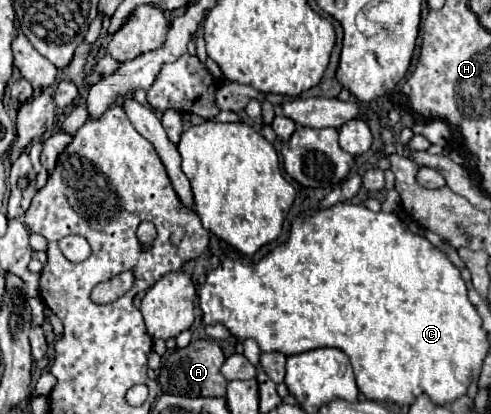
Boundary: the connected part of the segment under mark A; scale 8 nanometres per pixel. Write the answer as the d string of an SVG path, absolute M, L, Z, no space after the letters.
M198 340L192 342L188 348L174 350L164 366L160 368L158 384L162 392L166 394L176 394L176 396L188 396L188 398L198 398L198 396L224 396L226 394L226 378L220 374L220 368L224 364L224 354L220 346L212 340Z

